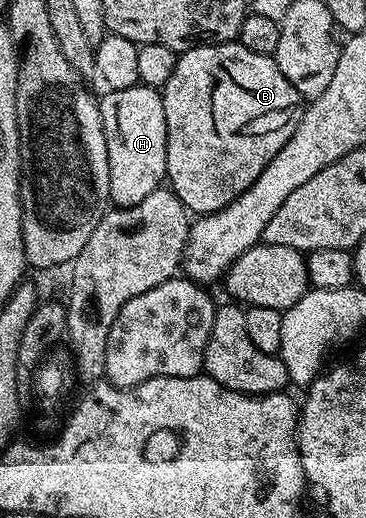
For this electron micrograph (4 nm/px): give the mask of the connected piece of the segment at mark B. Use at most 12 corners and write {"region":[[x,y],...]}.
{"region":[[178,54],[166,182],[194,216],[256,184],[302,122],[273,57]]}

